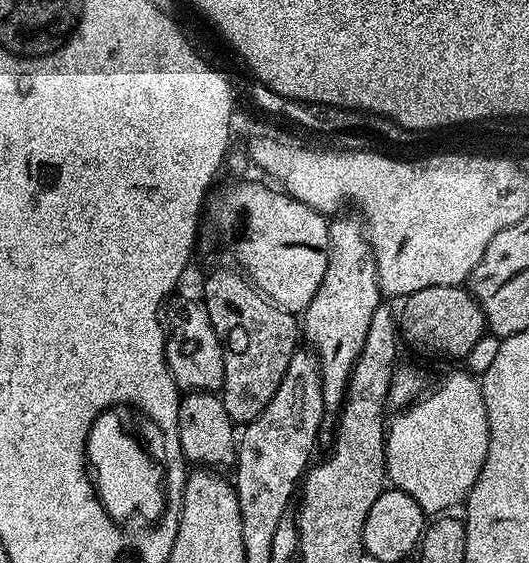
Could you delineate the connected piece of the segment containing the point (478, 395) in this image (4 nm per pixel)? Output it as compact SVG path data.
M449 374L442 380L438 390L428 394L429 391L408 408L402 409L398 413L401 415L393 423L388 423L385 435L385 472L388 481L396 489L407 492L407 496L411 496L426 515L441 516L452 511L449 510L452 506L460 507L468 498L475 480L479 480L483 460L487 460L489 425L481 384L476 377Z

